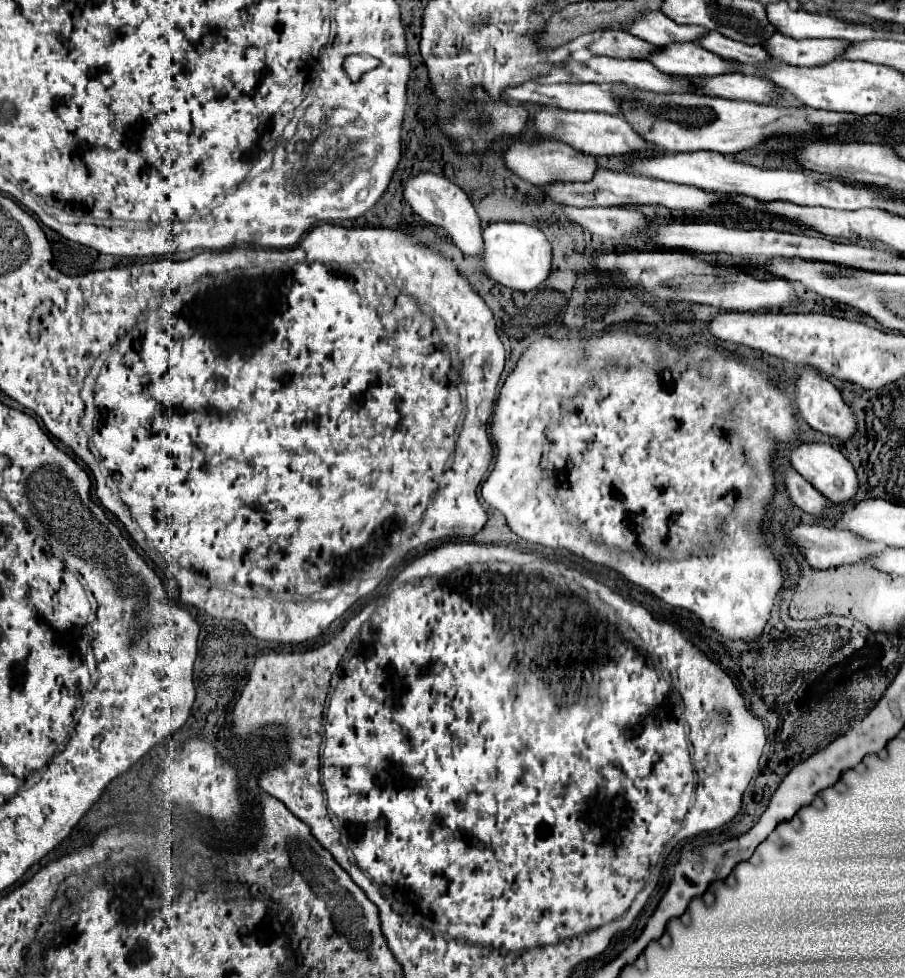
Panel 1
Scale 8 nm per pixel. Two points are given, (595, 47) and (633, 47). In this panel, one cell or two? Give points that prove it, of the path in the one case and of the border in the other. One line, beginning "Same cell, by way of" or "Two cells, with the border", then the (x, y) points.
Same cell, by way of (614, 47)

